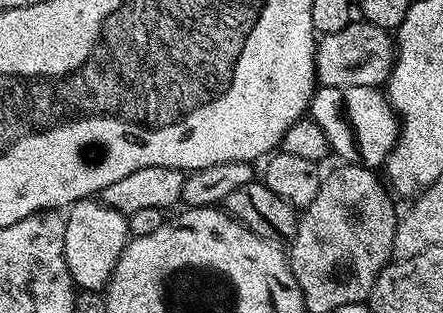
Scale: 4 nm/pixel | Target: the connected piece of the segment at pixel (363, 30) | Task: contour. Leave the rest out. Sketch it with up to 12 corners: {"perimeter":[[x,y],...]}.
{"perimeter":[[354,20],[320,35],[320,85],[380,87],[395,42]]}

